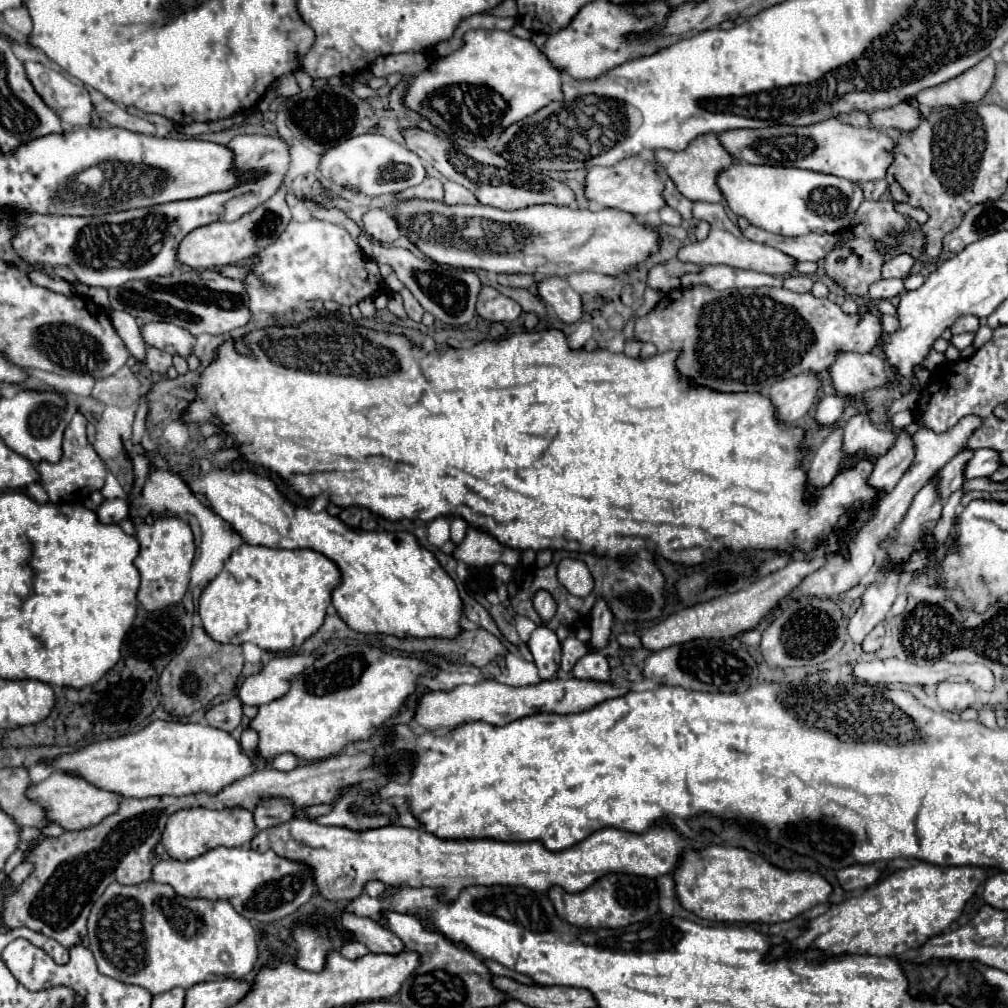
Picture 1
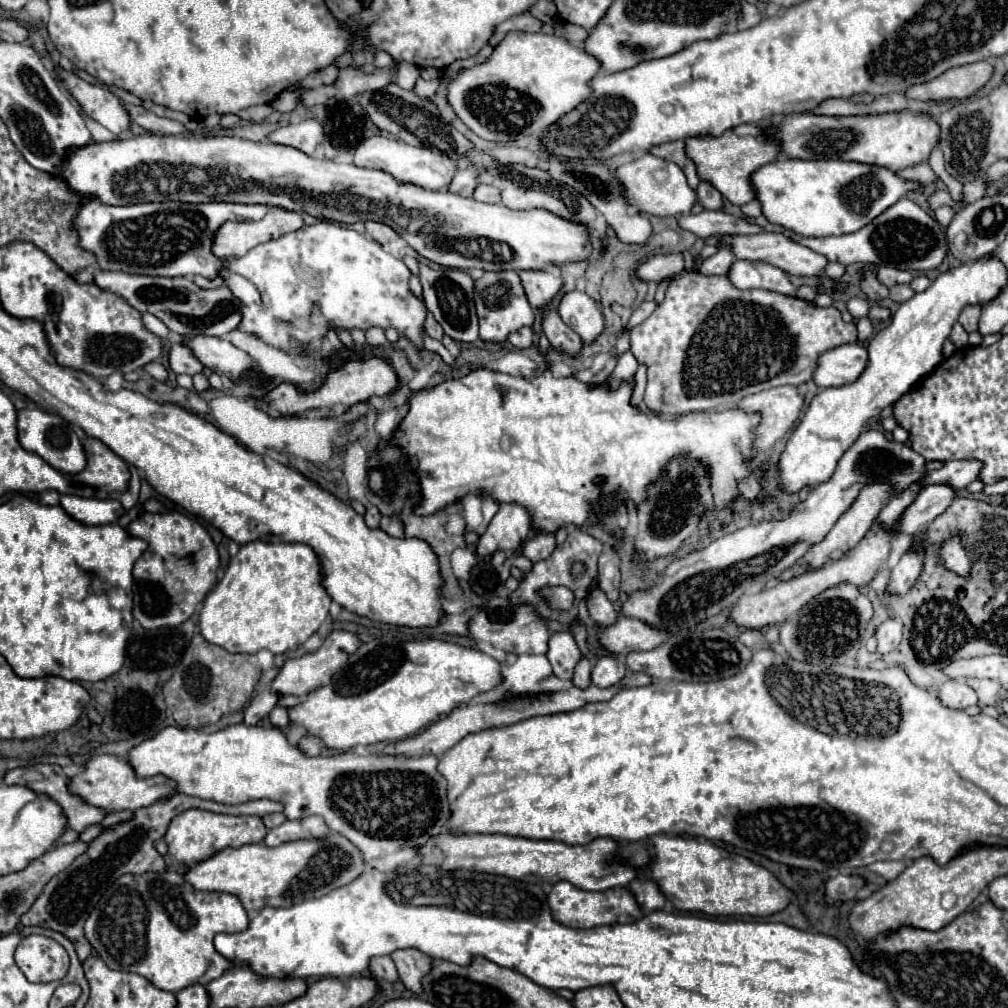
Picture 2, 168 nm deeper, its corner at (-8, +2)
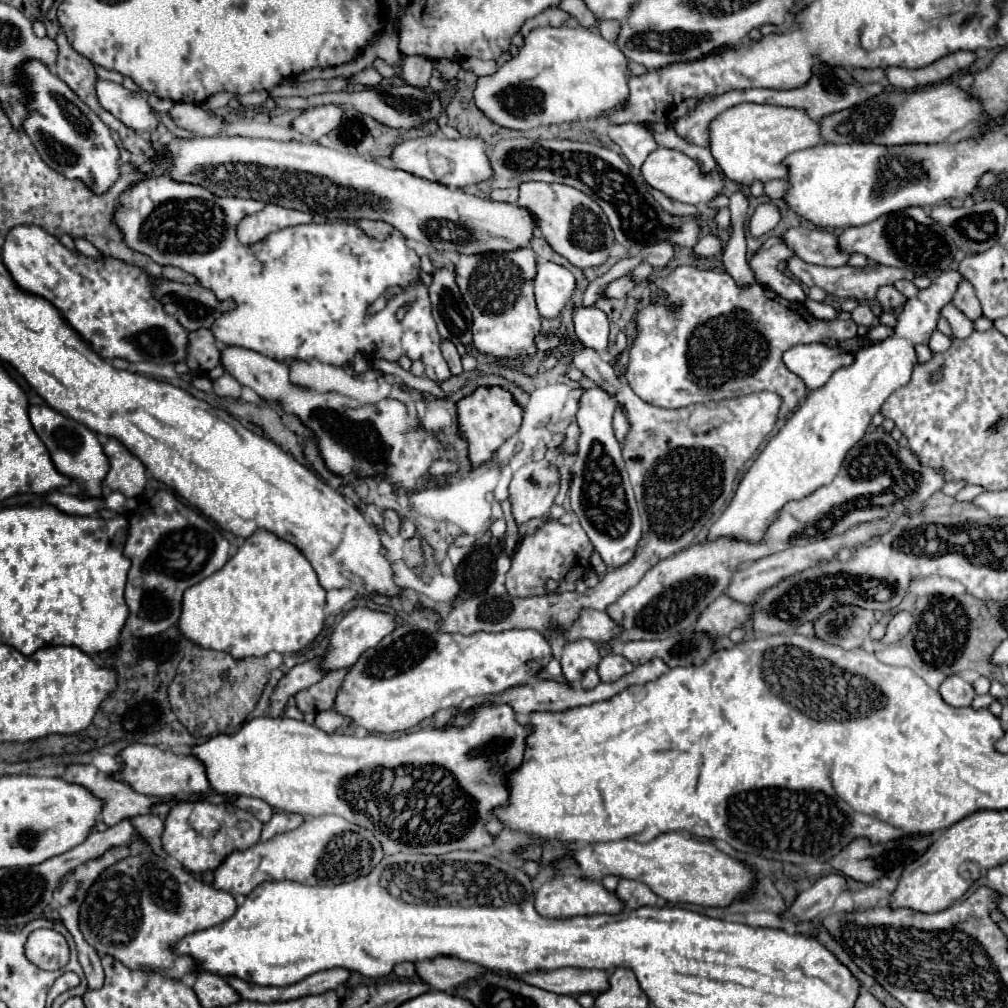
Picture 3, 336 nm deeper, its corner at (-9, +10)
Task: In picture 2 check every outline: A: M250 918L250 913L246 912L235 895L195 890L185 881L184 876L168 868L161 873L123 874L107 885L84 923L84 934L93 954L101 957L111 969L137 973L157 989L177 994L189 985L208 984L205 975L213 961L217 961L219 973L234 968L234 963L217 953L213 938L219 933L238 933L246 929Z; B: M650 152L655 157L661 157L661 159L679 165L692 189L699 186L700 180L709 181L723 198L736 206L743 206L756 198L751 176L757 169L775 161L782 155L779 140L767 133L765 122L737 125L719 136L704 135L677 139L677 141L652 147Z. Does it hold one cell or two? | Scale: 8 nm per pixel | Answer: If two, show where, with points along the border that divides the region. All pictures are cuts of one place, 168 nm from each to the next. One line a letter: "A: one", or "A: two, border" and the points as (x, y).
A: one
B: two, border (686, 139), (686, 154), (693, 161), (700, 179)

